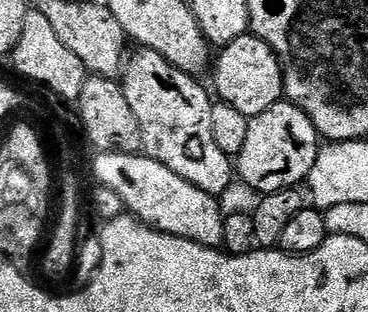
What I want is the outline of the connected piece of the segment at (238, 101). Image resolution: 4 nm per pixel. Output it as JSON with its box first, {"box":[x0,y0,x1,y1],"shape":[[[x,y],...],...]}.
{"box":[213,34,283,116],"shape":[[[253,34],[236,38],[236,42],[228,42],[228,46],[221,49],[213,61],[213,74],[213,91],[216,96],[218,91],[217,99],[235,110],[240,110],[240,114],[245,116],[264,114],[268,106],[283,99],[282,67],[278,55],[272,50],[272,46],[268,46],[268,42]]]}

